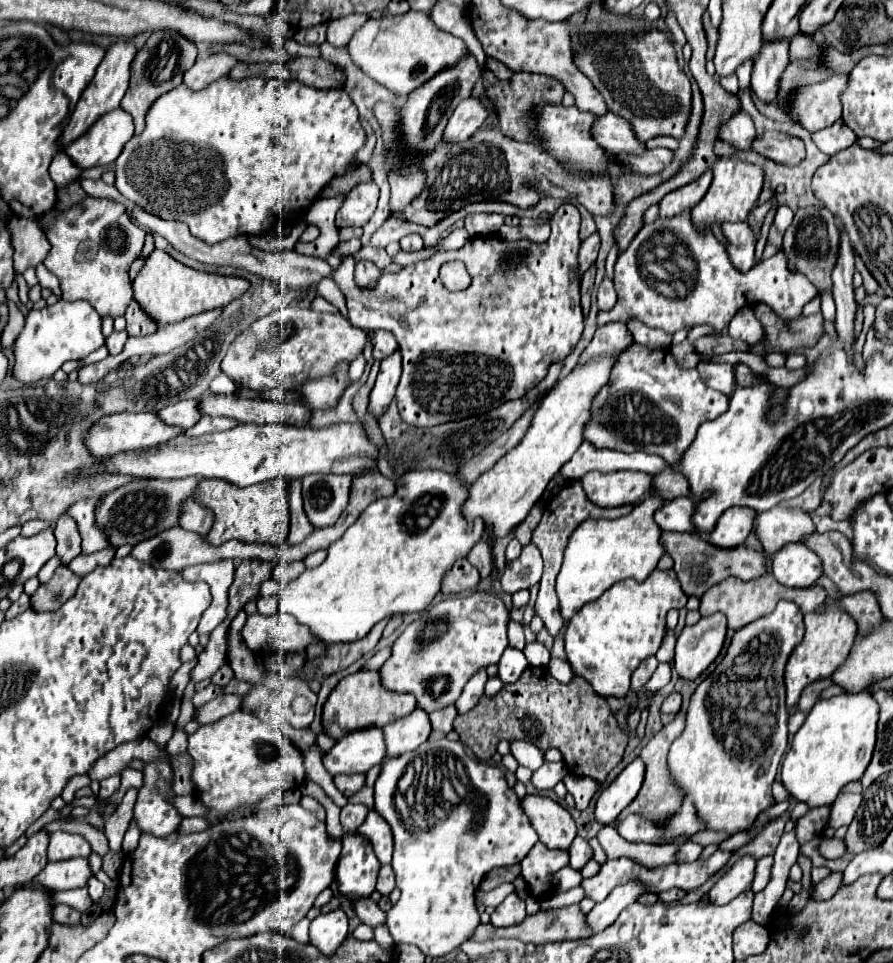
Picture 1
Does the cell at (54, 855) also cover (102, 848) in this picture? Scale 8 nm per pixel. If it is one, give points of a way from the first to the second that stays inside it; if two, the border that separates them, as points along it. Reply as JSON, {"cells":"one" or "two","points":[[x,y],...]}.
{"cells":"two","points":[[50,835],[58,831],[80,834],[85,840],[89,841],[92,852]]}

